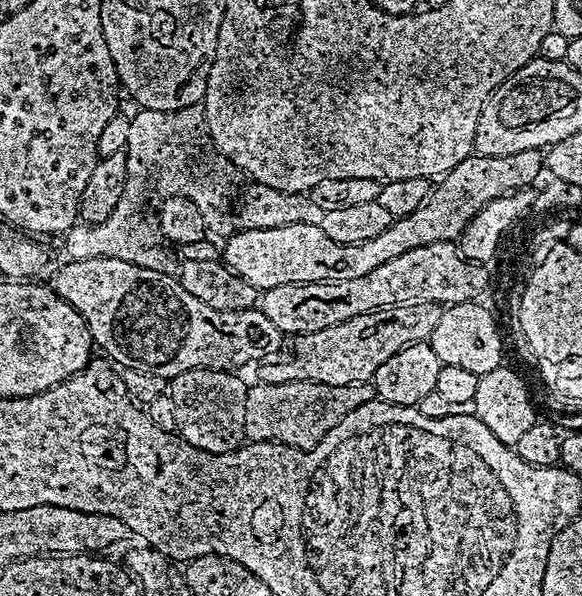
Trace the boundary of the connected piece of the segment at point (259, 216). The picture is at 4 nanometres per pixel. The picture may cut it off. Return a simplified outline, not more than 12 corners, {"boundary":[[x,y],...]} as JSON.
{"boundary":[[202,105],[129,124],[113,216],[67,231],[71,260],[168,273],[157,203],[186,196],[212,235],[319,226],[221,156]]}

